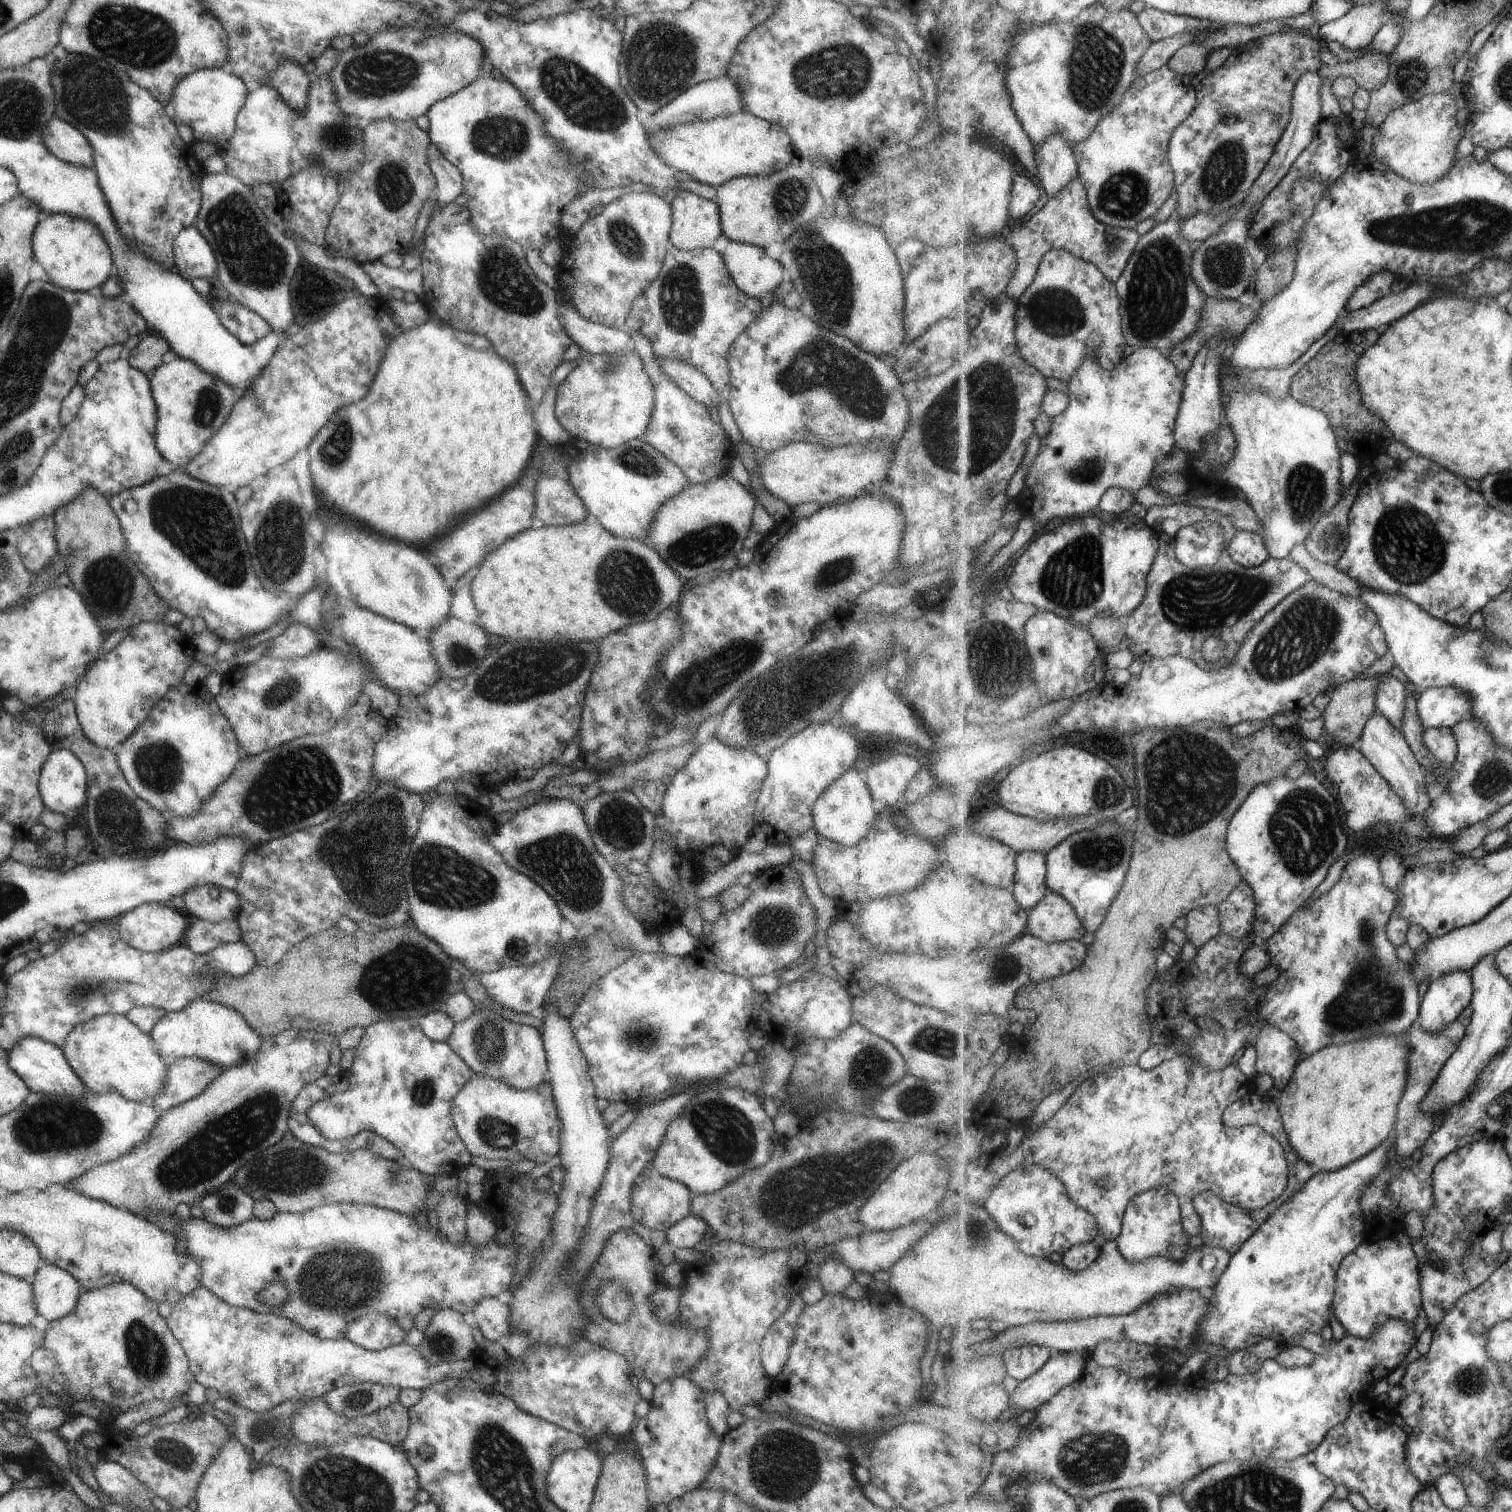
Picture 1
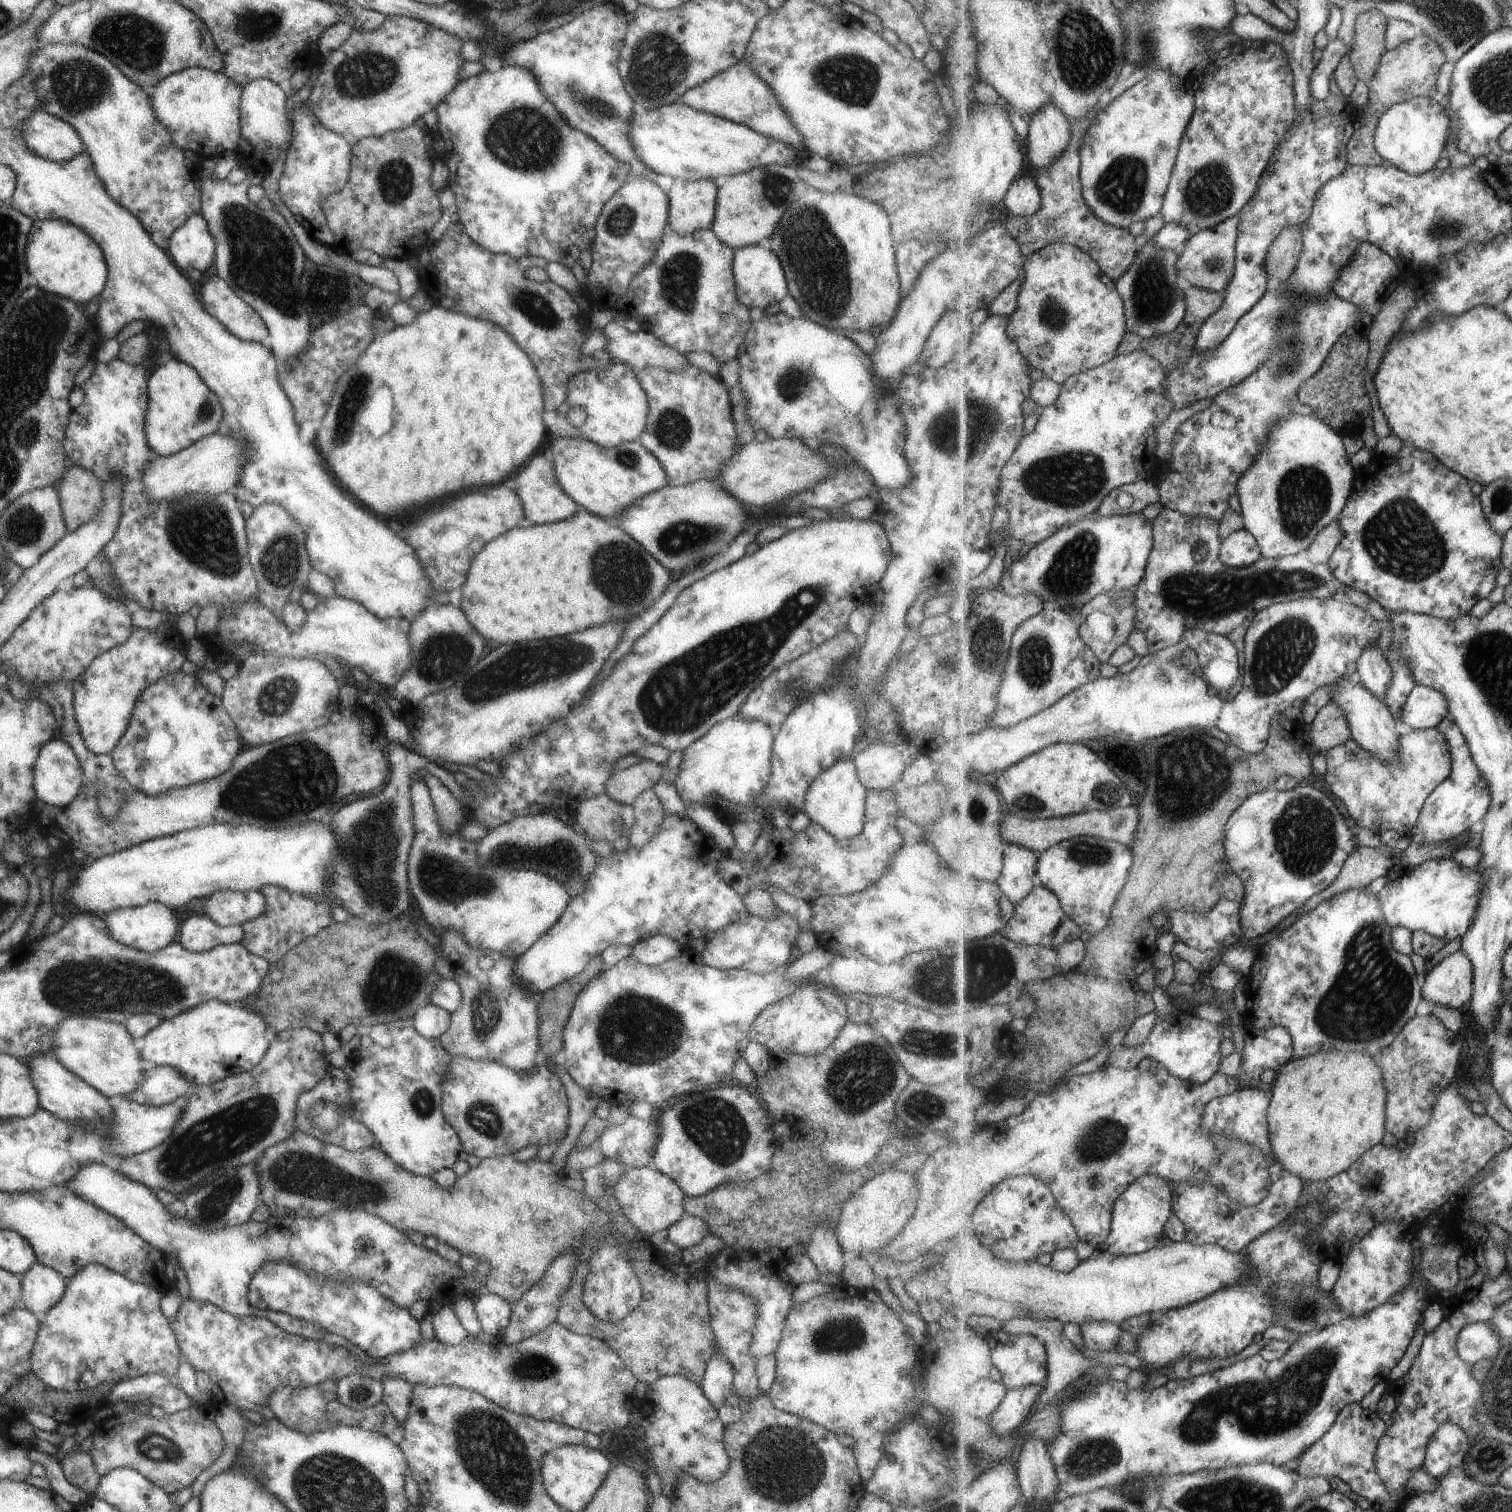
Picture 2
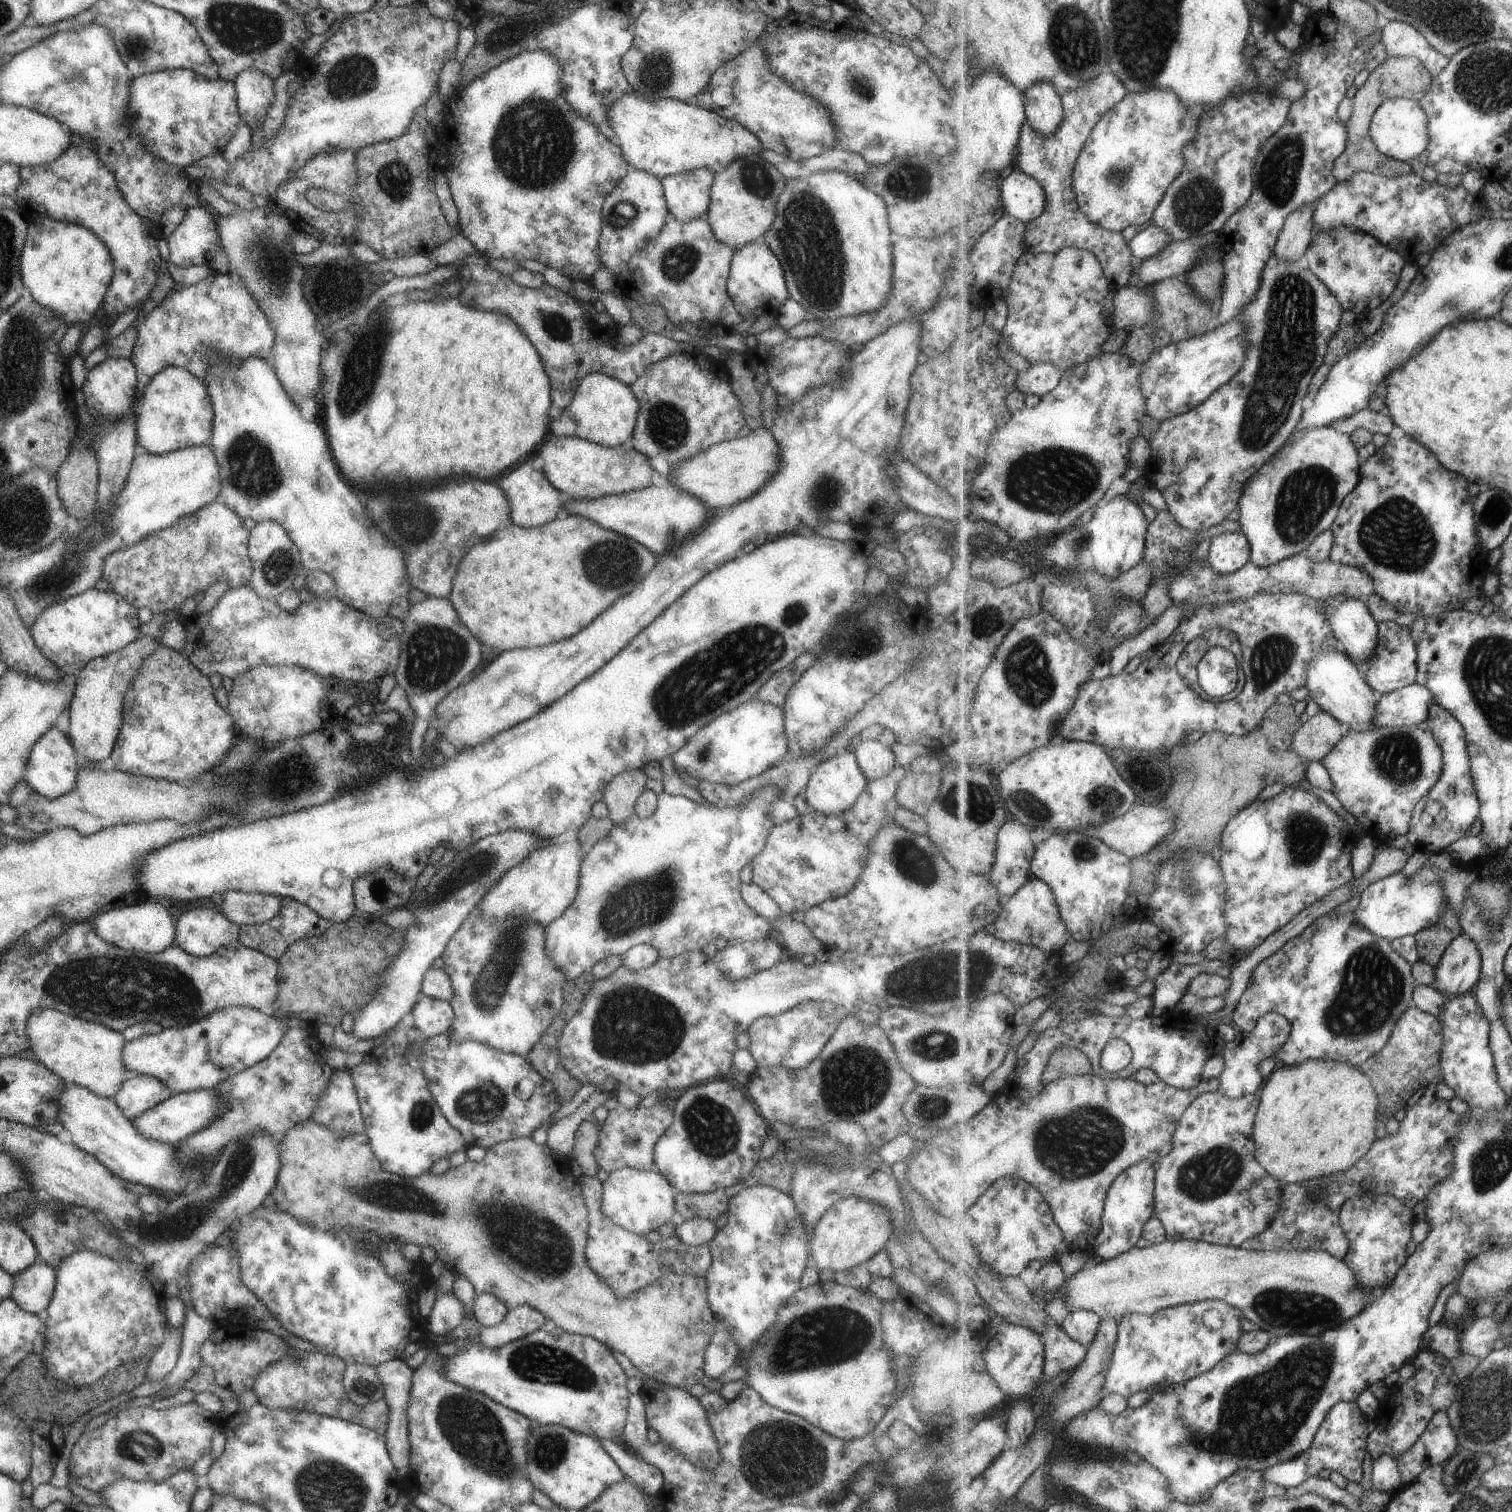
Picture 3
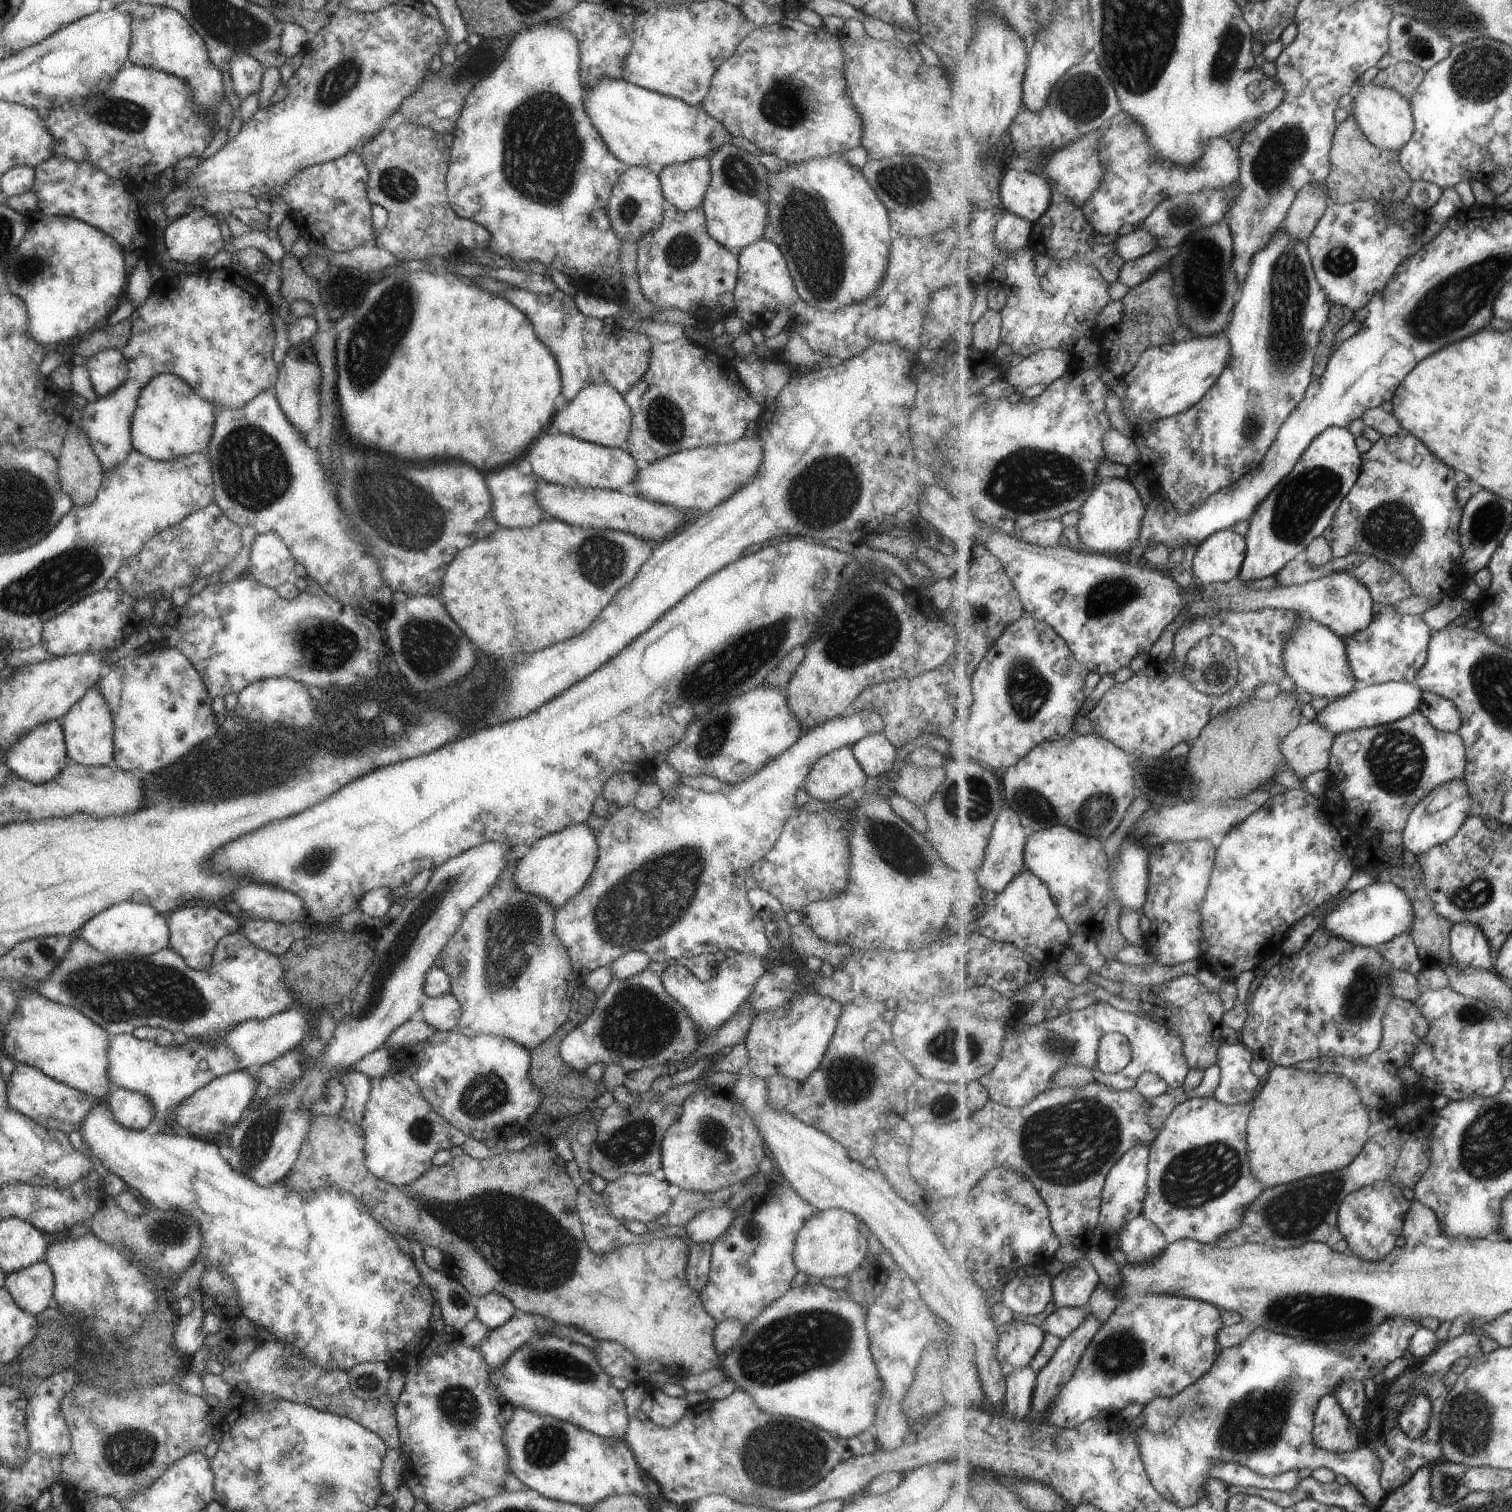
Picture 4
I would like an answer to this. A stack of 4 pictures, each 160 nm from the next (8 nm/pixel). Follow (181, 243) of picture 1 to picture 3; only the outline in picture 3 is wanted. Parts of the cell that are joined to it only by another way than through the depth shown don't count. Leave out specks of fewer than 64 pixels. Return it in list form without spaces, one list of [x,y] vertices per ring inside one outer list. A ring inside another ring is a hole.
[[[197,205],[179,215],[175,228],[166,238],[169,263],[178,267],[187,265],[210,266],[211,258],[219,250],[214,214],[207,206]]]

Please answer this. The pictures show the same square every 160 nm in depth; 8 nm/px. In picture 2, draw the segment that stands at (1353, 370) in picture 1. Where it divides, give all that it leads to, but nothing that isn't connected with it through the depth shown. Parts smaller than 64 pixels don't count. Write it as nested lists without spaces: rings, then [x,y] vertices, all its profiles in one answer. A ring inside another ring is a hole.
[[[1364,322],[1351,327],[1331,349],[1326,362],[1310,379],[1307,379],[1298,390],[1297,400],[1307,404],[1316,415],[1326,422],[1343,438],[1359,437],[1363,432],[1365,418],[1371,417],[1371,400],[1363,386],[1365,366],[1369,360],[1369,327]]]

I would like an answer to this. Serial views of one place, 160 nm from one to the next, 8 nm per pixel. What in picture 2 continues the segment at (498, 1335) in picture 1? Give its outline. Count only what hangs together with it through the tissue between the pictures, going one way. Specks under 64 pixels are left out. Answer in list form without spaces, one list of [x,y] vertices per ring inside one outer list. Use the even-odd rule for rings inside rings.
[[[482,1292],[472,1301],[475,1318],[480,1324],[480,1330],[499,1336],[500,1332],[509,1324],[510,1312],[509,1303],[500,1296]]]

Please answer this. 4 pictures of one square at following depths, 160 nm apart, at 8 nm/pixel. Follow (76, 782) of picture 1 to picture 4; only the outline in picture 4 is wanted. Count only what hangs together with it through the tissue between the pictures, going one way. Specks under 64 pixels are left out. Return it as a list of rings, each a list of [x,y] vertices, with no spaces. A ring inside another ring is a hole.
[[[49,721],[34,726],[4,752],[2,761],[13,775],[24,781],[39,784],[53,780],[67,764],[60,721]]]

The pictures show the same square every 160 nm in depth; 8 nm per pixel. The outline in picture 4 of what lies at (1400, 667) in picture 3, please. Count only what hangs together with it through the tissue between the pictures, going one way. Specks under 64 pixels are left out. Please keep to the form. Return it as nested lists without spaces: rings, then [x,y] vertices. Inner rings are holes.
[[[1391,602],[1375,603],[1375,618],[1371,624],[1354,637],[1343,639],[1347,647],[1348,659],[1353,672],[1361,685],[1374,685],[1391,681],[1415,683],[1419,671],[1428,659],[1429,645],[1432,639],[1430,626],[1422,619],[1421,615],[1404,615],[1396,609]]]

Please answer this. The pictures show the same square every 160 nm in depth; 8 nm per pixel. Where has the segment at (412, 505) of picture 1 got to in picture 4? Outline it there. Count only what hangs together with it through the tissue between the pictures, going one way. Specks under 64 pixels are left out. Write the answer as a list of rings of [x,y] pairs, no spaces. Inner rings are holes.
[[[398,265],[393,267],[391,276],[385,275],[377,284],[373,284],[365,296],[363,302],[357,306],[357,310],[351,316],[351,326],[341,330],[335,338],[335,383],[336,411],[341,418],[342,428],[347,436],[359,444],[359,446],[373,446],[377,450],[389,452],[393,456],[411,460],[457,460],[469,463],[479,472],[484,473],[497,466],[503,466],[514,459],[522,460],[528,446],[543,432],[547,431],[551,417],[554,415],[553,400],[560,393],[560,378],[555,357],[547,350],[547,347],[535,336],[532,324],[527,317],[515,308],[508,300],[498,294],[487,294],[479,290],[470,279],[458,277],[454,274],[439,272],[408,271]]]

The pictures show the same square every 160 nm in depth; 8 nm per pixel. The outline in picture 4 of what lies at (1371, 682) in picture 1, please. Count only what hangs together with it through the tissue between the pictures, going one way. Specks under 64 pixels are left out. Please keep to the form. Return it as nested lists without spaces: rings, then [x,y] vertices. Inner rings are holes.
[[[1315,718],[1300,724],[1282,742],[1289,769],[1303,780],[1314,772],[1329,768],[1332,748],[1338,736]]]

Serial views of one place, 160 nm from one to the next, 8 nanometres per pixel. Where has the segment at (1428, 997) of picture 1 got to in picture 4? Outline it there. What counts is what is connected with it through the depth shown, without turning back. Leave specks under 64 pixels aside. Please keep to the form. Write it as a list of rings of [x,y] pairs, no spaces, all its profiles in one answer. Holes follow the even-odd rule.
[[[1473,923],[1454,924],[1450,936],[1450,953],[1454,958],[1454,964],[1458,967],[1462,967],[1463,971],[1469,967],[1491,971],[1495,968],[1497,961],[1497,955],[1491,948],[1491,943],[1487,938],[1487,935],[1478,927],[1478,925]]]

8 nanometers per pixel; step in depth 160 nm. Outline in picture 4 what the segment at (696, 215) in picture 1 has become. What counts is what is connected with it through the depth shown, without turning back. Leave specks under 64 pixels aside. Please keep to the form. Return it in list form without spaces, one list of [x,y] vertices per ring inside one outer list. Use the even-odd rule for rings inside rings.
[[[705,157],[673,163],[657,176],[664,200],[678,211],[690,211],[702,203],[710,179],[710,164]]]

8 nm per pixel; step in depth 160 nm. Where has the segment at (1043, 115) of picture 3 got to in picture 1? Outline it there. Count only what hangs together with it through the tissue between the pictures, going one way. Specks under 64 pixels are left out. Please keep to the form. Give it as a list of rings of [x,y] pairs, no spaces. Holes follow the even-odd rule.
[[[1051,134],[1043,144],[1034,144],[1037,177],[1049,198],[1079,177],[1074,145],[1063,134]]]

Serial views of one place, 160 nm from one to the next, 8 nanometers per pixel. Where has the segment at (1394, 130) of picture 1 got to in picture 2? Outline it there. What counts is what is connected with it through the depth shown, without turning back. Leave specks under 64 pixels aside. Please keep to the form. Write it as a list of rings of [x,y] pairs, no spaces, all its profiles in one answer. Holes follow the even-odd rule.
[[[1417,97],[1392,106],[1381,118],[1376,128],[1375,146],[1384,162],[1395,165],[1411,175],[1424,175],[1436,168],[1436,164],[1445,156],[1447,143],[1451,137],[1451,117],[1443,106],[1441,97]]]

